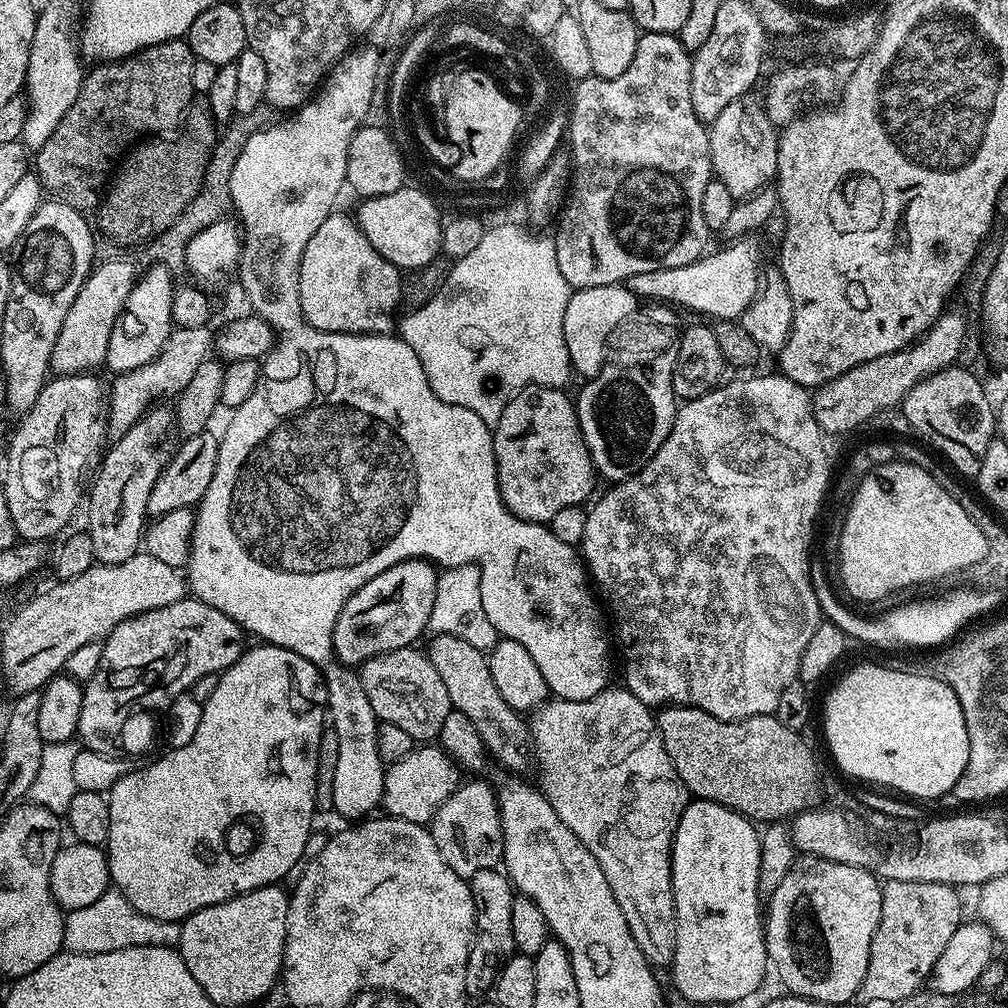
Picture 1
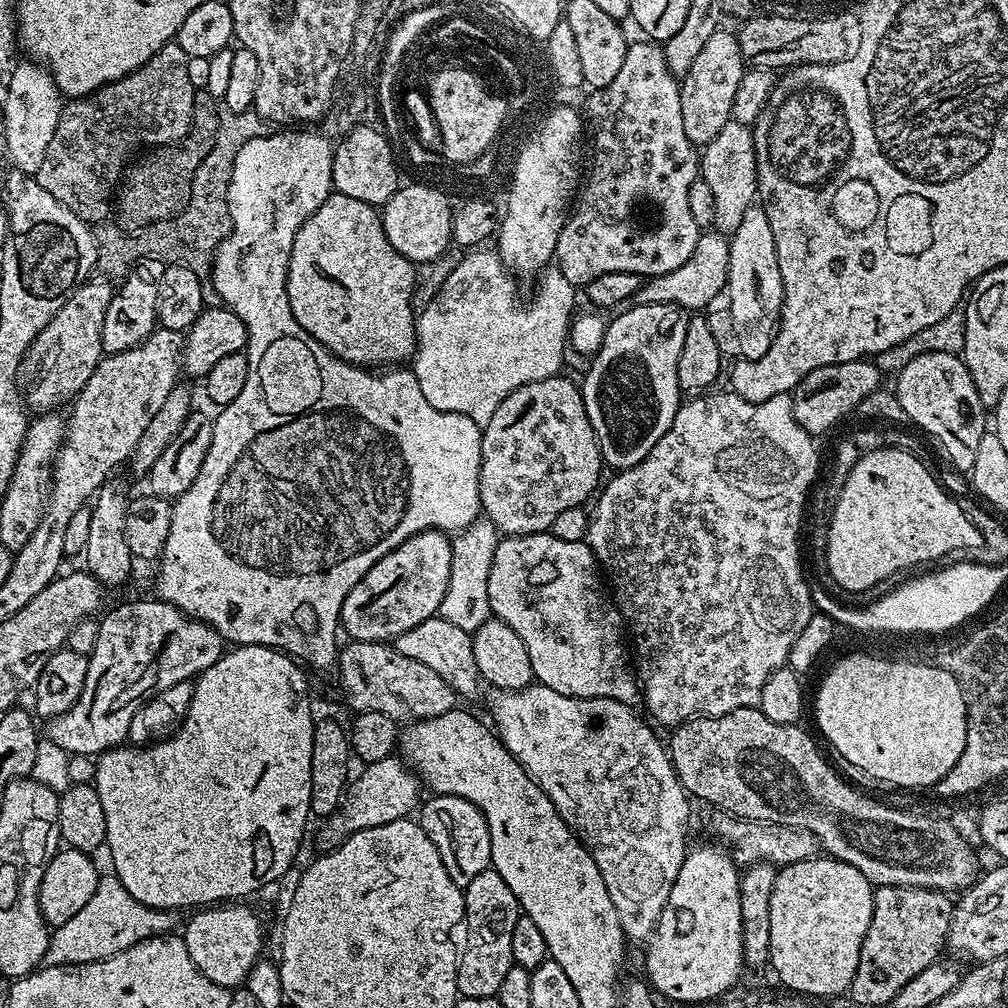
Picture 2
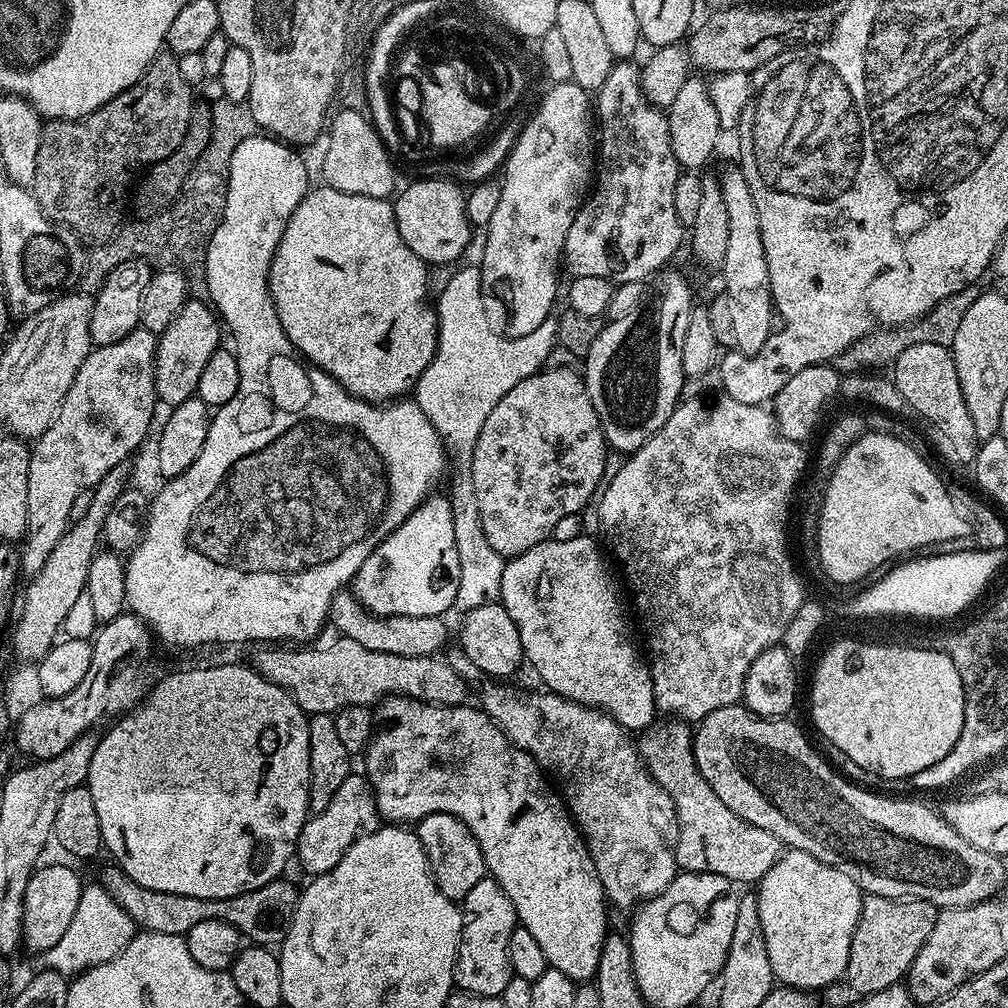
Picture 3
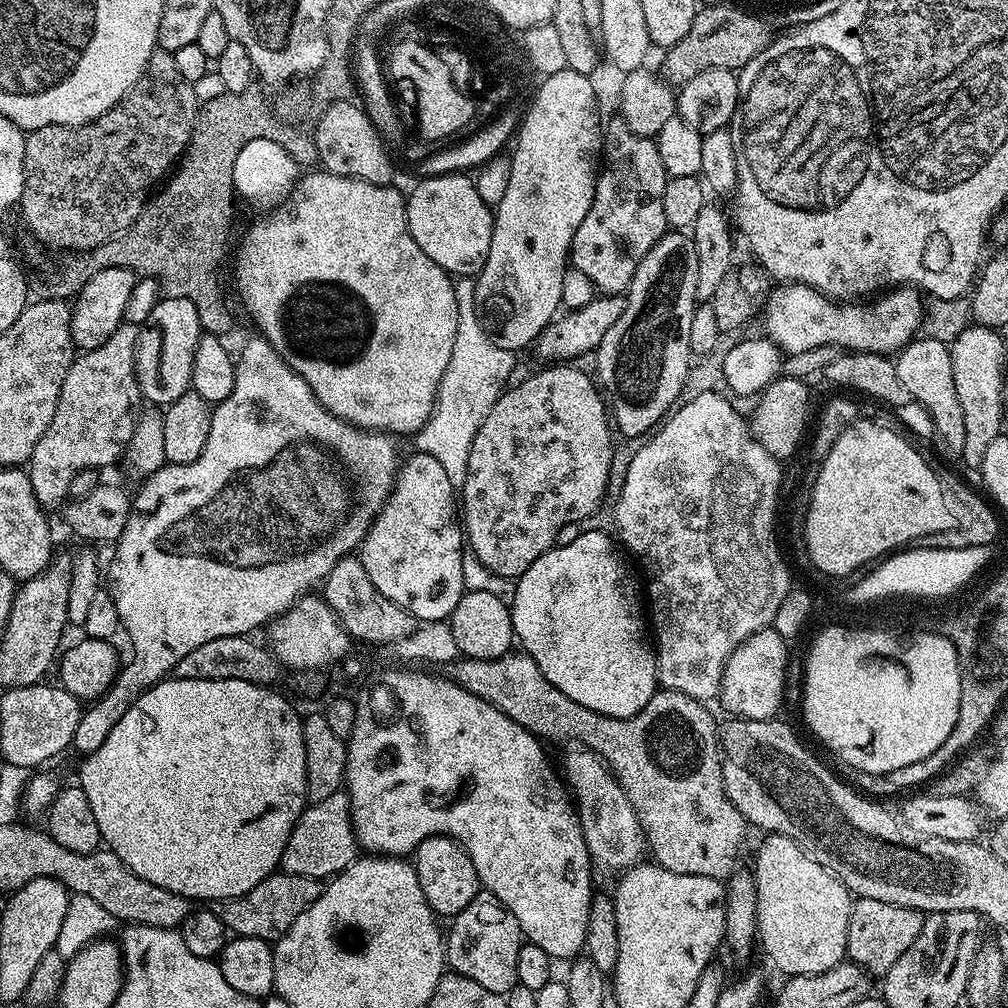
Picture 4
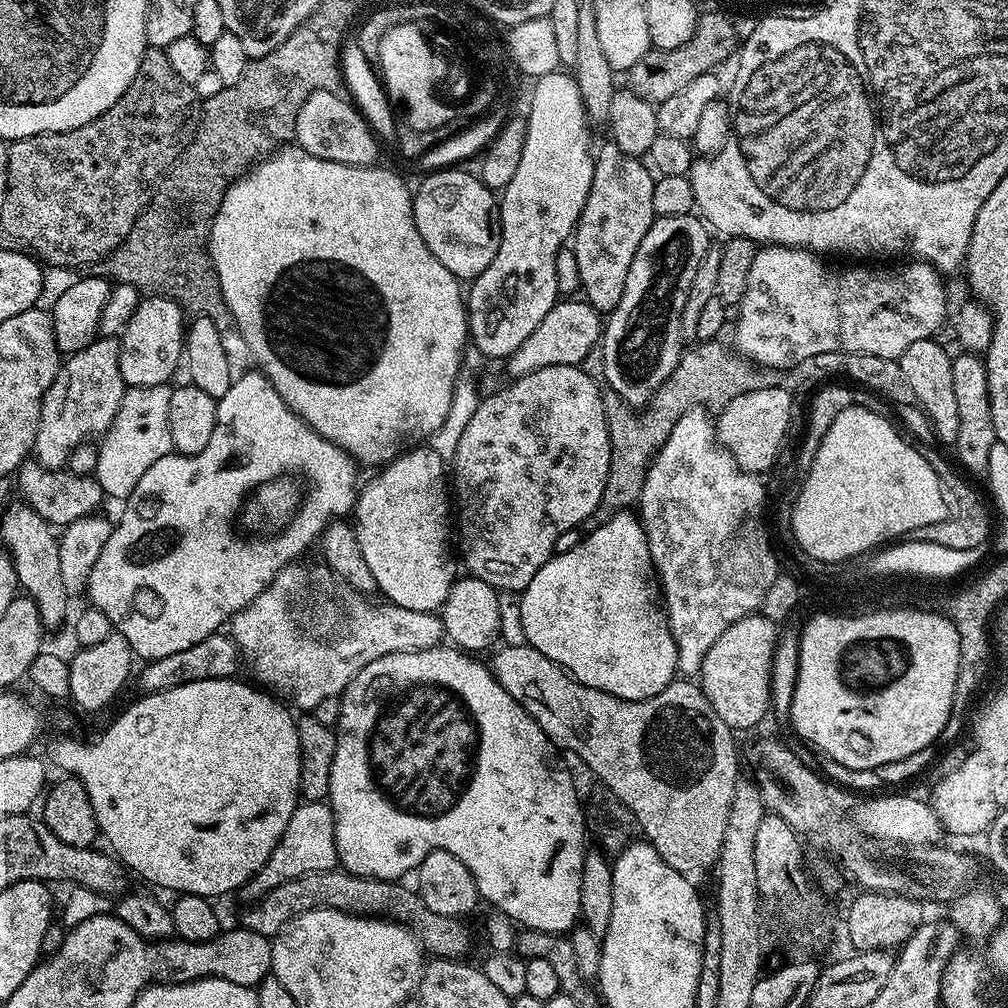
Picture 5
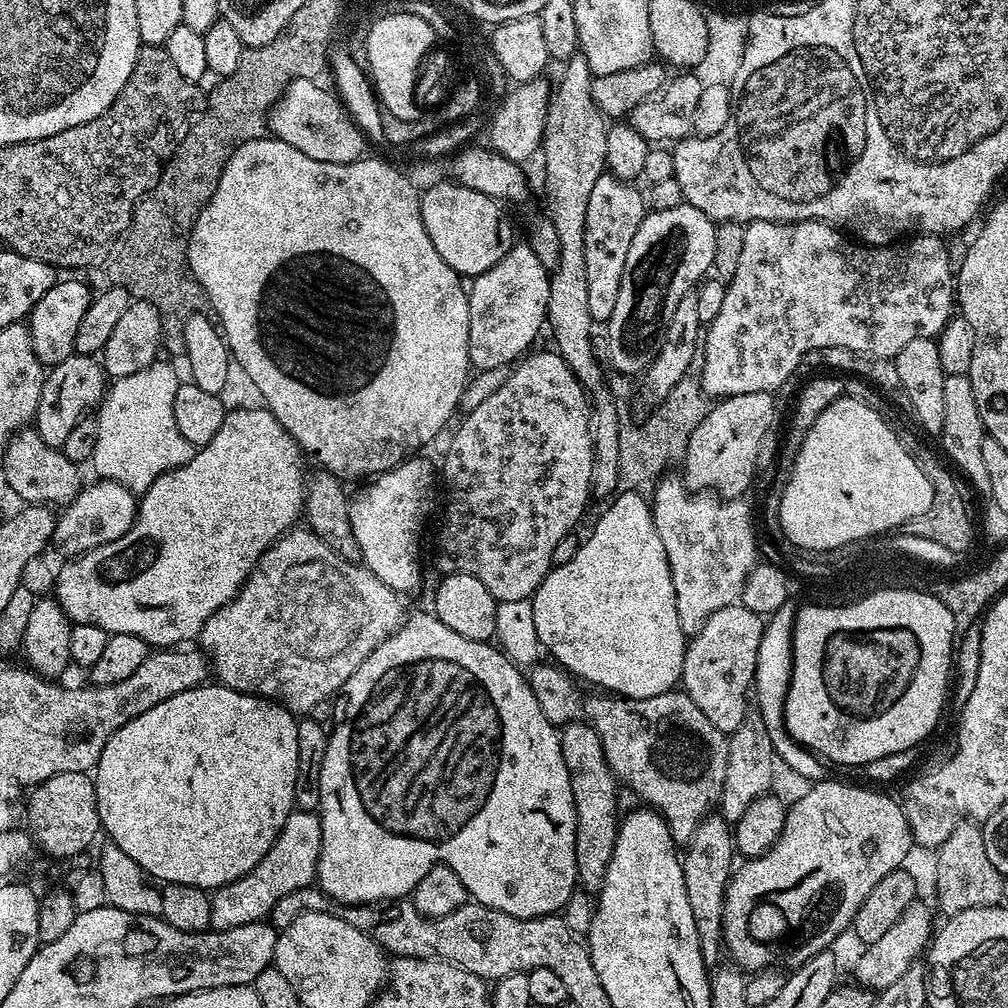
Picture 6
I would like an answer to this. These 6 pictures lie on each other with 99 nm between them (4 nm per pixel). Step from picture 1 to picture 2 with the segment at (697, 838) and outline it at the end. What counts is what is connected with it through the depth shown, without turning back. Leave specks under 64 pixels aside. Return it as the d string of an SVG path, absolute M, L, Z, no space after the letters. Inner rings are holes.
M693 847L691 851L685 855L684 861L682 862L682 870L674 882L674 890L670 890L670 898L658 918L656 929L652 931L651 937L647 941L648 957L644 960L645 966L648 967L646 979L649 985L651 985L661 997L664 995L666 999L677 1000L678 1003L685 1004L685 1006L691 1006L694 1003L700 1003L706 999L718 998L723 992L739 985L742 980L742 978L740 978L740 971L745 971L746 968L744 951L742 950L742 902L740 901L741 869L727 851L719 852L716 848L695 848L696 847Z

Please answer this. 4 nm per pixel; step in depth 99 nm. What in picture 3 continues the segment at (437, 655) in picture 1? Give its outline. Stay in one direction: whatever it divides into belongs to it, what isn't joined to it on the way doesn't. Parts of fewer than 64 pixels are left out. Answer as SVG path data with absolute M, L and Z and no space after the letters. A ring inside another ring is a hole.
M341 590L328 611L331 627L336 627L341 637L366 646L366 650L378 650L378 654L402 654L403 656L434 656L449 643L448 628L438 616L374 616L360 605L356 593Z

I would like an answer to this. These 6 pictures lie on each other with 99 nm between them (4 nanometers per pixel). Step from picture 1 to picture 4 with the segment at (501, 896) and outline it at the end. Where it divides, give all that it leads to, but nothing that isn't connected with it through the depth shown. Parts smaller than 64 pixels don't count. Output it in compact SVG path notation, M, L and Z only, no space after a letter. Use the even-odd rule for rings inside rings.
M481 890L466 910L451 917L450 924L452 929L446 932L447 967L455 975L478 982L482 990L490 990L499 996L507 994L518 978L518 950L522 943L518 918L498 902L493 892Z

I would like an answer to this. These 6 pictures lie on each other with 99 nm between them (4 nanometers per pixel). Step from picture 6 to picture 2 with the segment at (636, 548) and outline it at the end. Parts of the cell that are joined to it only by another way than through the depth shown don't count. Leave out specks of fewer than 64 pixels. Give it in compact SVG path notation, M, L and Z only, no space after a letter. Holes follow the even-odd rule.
M549 531L501 539L490 570L488 593L492 616L506 622L506 626L522 638L522 646L526 646L526 654L530 654L532 675L539 683L567 696L610 698L630 705L637 703L642 689L630 663L624 617L606 587L592 547L584 540L564 542Z

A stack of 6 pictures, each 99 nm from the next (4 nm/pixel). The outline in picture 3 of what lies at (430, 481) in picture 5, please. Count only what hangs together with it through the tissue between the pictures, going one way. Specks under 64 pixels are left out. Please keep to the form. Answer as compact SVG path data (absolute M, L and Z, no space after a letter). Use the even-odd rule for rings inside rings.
M429 495L362 562L351 591L374 616L438 616L455 605L458 594L458 546L454 542L452 502L447 495Z

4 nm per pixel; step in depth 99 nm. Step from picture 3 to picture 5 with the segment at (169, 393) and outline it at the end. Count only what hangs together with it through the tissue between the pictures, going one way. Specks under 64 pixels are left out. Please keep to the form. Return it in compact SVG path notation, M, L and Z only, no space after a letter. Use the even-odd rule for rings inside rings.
M145 295L138 310L134 310L134 318L130 318L126 330L119 337L118 366L122 370L125 385L129 389L167 385L175 374L176 367L181 367L185 331L186 313L180 305L167 300L165 296Z

